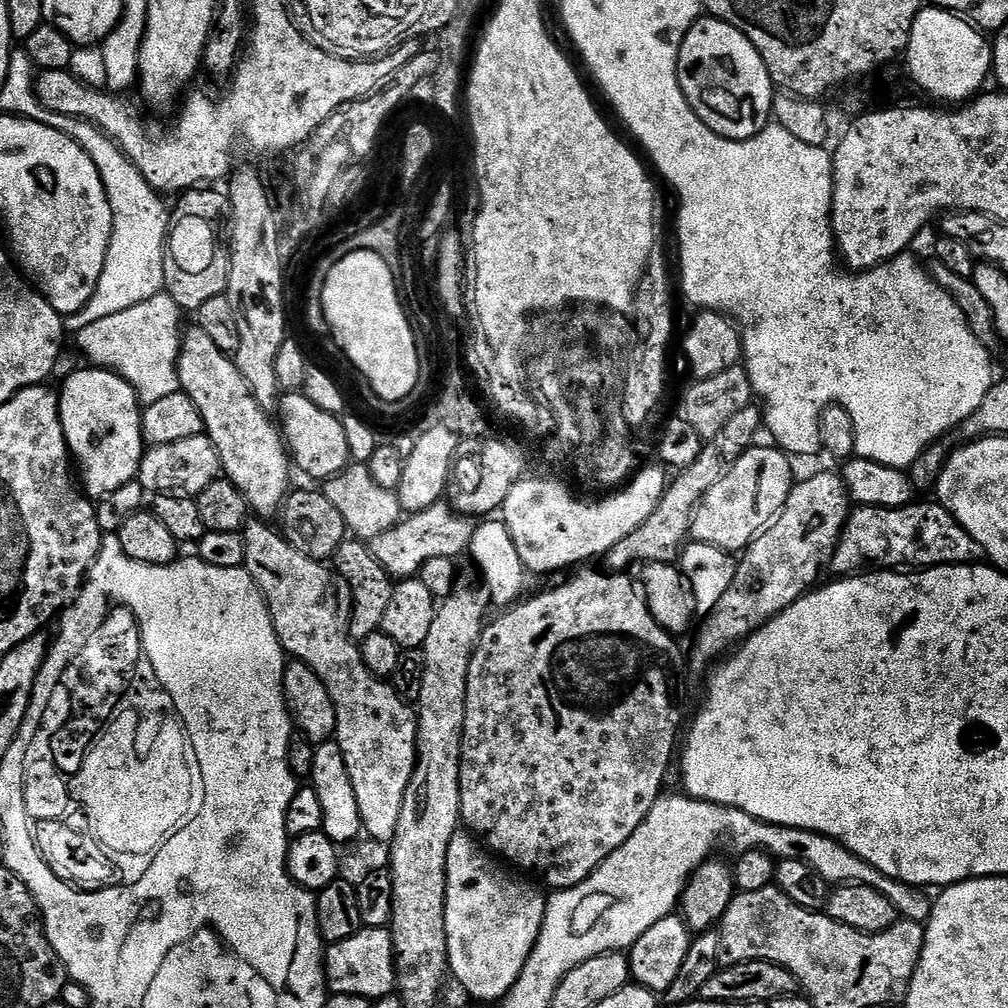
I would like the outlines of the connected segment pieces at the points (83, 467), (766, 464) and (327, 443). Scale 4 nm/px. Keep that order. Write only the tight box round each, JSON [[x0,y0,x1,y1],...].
[[58,366,146,502],[691,446,794,553],[278,390,350,482]]

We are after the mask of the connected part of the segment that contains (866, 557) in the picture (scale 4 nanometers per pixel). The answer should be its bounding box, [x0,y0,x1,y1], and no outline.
[830,502,982,578]

